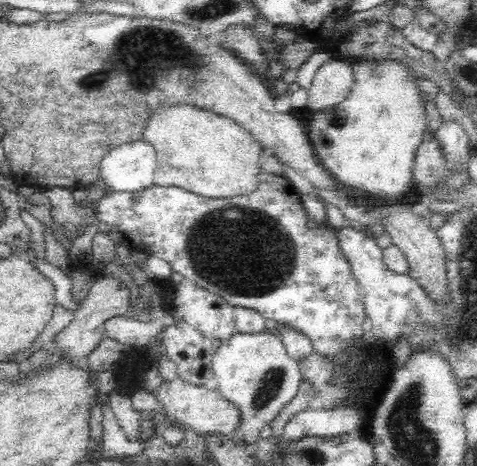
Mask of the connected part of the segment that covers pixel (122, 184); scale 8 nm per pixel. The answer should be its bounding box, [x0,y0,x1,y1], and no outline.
[98,140,156,192]

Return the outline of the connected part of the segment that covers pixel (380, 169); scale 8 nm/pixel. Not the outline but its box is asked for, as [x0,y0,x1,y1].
[306,57,428,201]

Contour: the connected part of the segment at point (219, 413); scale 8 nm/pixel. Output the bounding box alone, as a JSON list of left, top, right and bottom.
[145,376,240,438]

